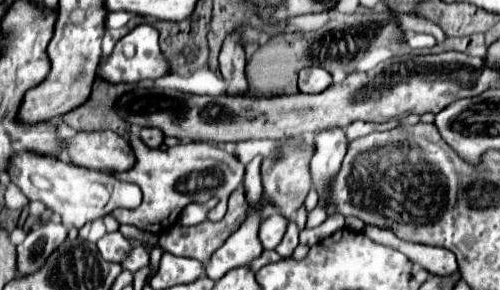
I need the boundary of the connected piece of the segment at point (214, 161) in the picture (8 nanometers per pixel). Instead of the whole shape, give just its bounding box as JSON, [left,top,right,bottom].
[113,133,245,233]

